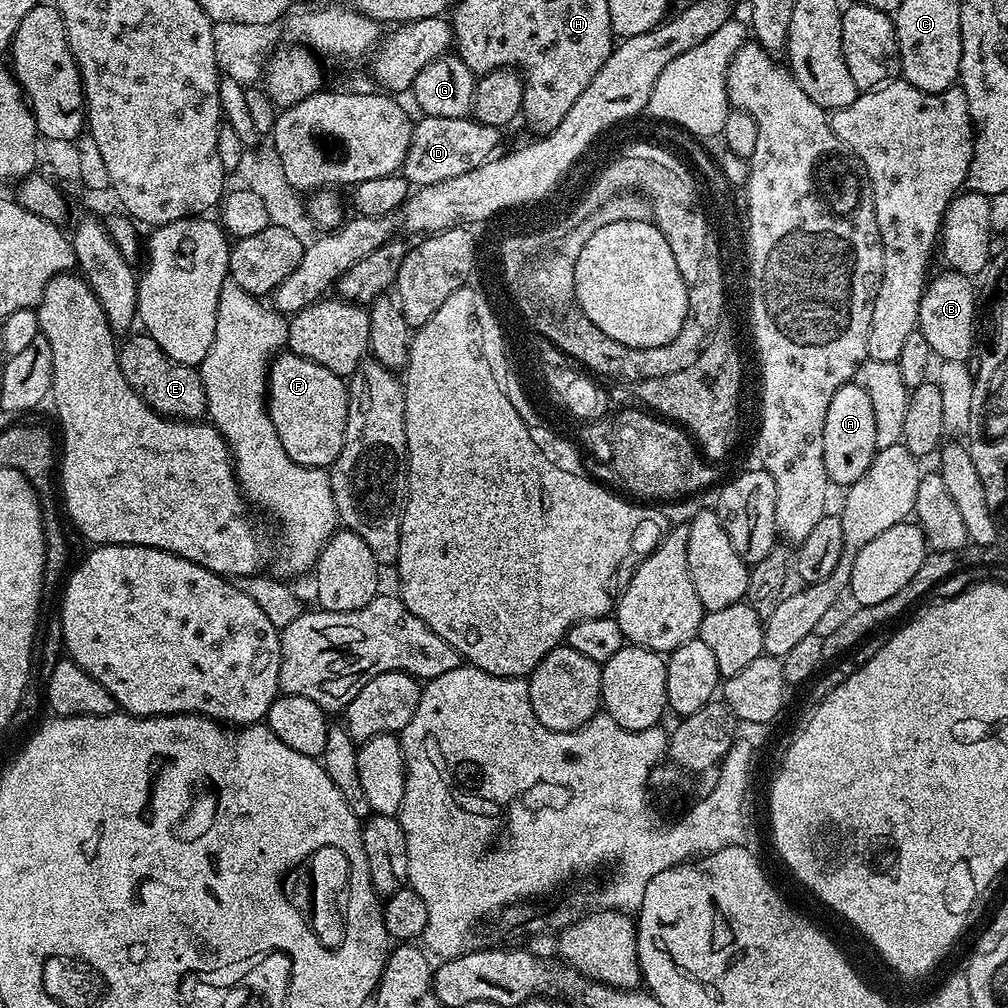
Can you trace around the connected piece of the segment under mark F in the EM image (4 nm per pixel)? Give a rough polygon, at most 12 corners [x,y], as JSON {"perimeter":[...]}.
{"perimeter":[[281,351],[268,413],[282,450],[331,469],[346,438],[345,377]]}

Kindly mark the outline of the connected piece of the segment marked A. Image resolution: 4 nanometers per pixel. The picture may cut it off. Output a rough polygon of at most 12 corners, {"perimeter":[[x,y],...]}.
{"perimeter":[[862,383],[830,398],[822,450],[833,485],[870,470],[874,406]]}

